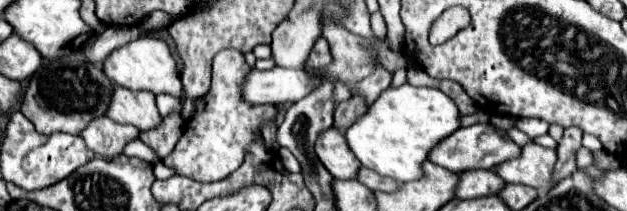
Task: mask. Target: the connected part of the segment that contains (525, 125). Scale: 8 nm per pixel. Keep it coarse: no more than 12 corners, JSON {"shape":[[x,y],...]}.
{"shape":[[519,118],[517,128],[531,138],[547,134],[549,124],[539,118]]}

